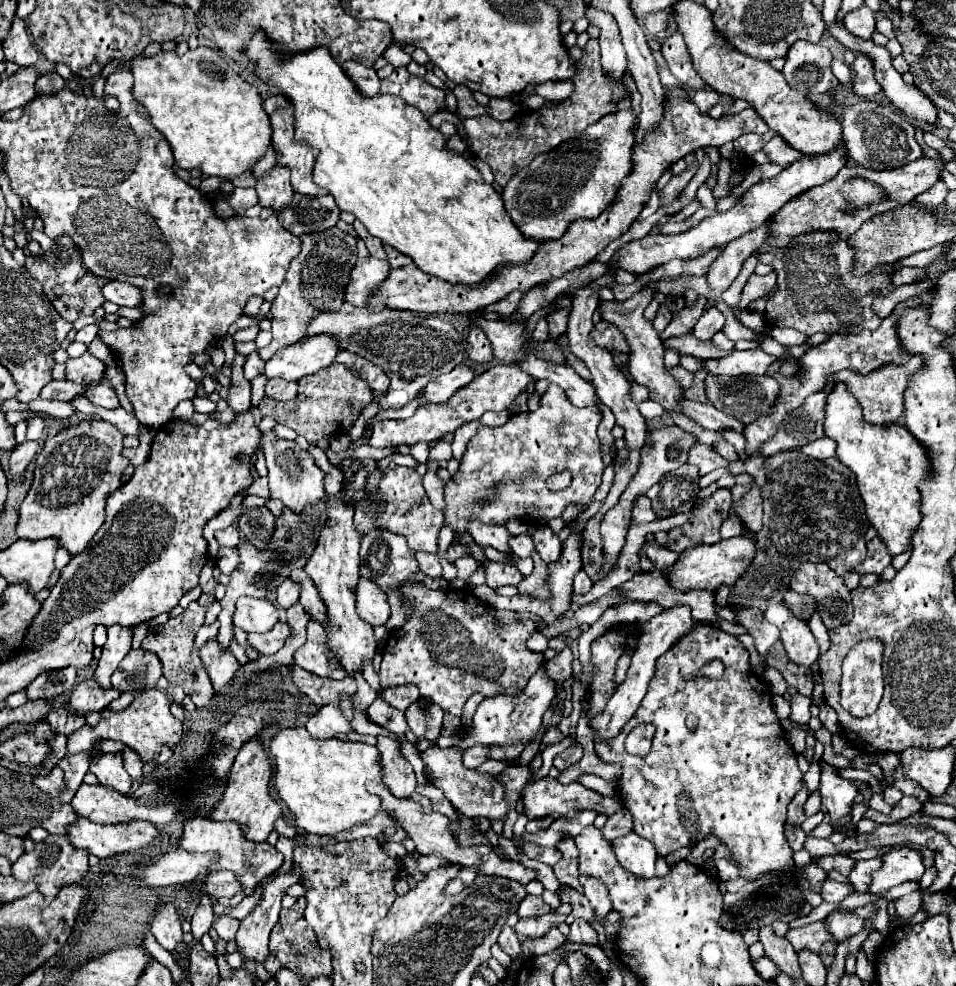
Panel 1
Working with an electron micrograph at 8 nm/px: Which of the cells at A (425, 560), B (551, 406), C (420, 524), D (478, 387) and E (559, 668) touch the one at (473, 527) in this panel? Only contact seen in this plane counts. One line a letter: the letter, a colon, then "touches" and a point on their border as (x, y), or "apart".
A: apart
B: touches (482, 523)
C: apart
D: apart
E: apart

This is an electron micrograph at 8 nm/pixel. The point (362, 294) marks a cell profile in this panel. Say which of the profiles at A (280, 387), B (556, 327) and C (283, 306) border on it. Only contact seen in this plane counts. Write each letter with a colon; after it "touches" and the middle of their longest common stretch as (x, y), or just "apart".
A: apart
B: apart
C: touches (347, 280)

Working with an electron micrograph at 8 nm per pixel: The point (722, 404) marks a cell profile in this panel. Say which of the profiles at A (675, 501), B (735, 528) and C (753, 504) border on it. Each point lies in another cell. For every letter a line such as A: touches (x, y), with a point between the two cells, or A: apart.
A: apart
B: apart
C: apart

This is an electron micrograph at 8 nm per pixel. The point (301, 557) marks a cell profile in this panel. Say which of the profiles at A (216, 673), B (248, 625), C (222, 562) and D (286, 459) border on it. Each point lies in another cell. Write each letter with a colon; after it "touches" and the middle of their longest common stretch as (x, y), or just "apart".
A: touches (220, 644)
B: touches (236, 602)
C: touches (237, 563)
D: touches (304, 508)

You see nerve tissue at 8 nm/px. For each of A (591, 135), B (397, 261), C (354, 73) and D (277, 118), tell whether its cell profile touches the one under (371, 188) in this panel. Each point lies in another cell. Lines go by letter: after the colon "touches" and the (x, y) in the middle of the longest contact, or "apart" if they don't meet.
A: touches (515, 222)
B: touches (399, 251)
C: touches (353, 84)
D: touches (304, 143)

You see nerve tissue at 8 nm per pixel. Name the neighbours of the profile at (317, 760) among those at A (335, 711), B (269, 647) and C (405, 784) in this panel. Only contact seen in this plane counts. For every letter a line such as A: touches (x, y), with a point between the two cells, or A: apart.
A: touches (313, 737)
B: apart
C: touches (382, 767)

